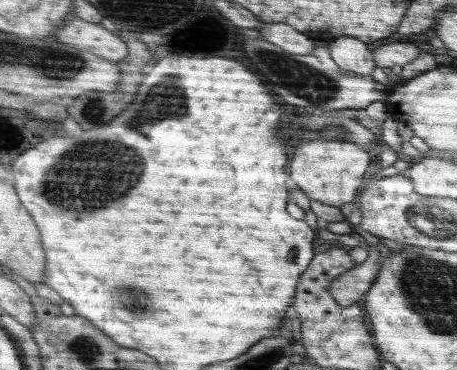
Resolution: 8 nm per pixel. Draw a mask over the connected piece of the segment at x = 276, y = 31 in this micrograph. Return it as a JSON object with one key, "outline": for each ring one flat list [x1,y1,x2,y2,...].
{"outline":[[283,23,263,24,256,36,294,54,310,54,314,50,315,43,310,36,305,36,302,32]]}

